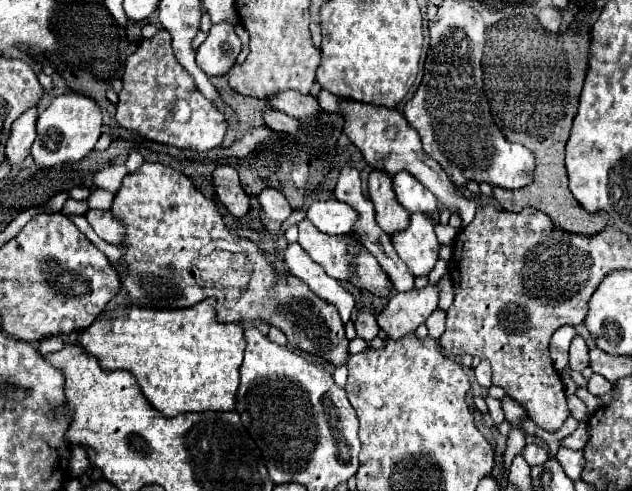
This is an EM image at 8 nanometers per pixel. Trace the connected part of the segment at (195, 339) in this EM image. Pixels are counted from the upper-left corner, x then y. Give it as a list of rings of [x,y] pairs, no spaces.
[[[214,298],[168,312],[134,304],[116,306],[80,330],[78,344],[94,354],[102,368],[132,372],[144,396],[166,418],[184,412],[234,410],[238,368],[246,342],[240,324],[220,324],[216,320]]]

